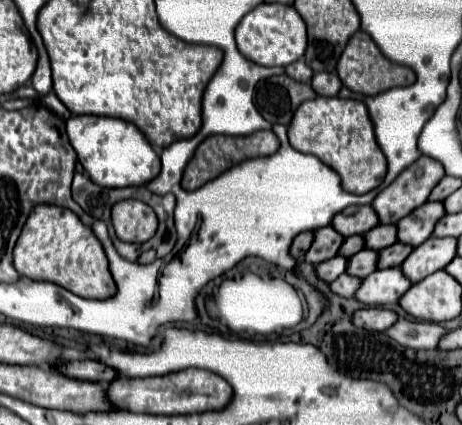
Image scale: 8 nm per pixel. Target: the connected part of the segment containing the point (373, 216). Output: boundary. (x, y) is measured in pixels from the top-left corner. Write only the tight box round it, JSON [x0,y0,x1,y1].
[331,205,379,237]

